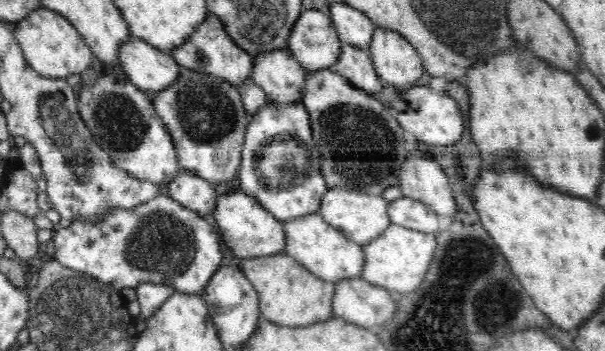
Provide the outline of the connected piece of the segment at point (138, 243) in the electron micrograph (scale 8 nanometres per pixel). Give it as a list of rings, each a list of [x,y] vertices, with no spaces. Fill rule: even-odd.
[[[160,194],[131,209],[112,209],[97,223],[72,221],[67,228],[56,227],[53,232],[54,258],[64,266],[89,274],[119,291],[122,288],[136,288],[143,282],[153,282],[164,284],[183,294],[203,296],[203,290],[221,266],[220,238],[217,227],[212,226],[206,218],[172,197]]]

